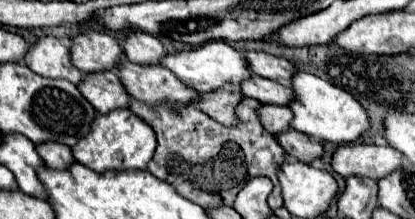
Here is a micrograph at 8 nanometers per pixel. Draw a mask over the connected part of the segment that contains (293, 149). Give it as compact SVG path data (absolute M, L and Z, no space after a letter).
M294 129L276 133L276 141L284 147L288 157L298 159L298 161L312 163L312 159L320 159L320 155L322 155L322 143L310 141L304 133L294 131Z

